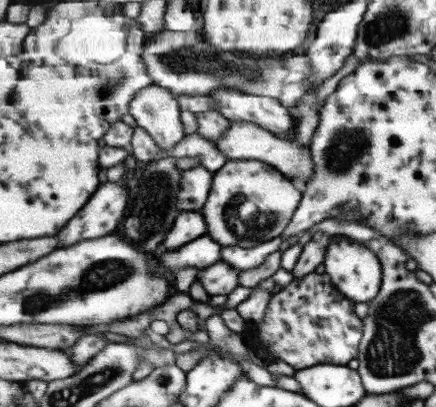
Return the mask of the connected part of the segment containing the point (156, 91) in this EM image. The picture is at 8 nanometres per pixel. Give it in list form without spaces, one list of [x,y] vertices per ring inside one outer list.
[[[156,84],[140,90],[130,105],[135,123],[154,137],[165,155],[186,137],[182,112],[176,95]]]

